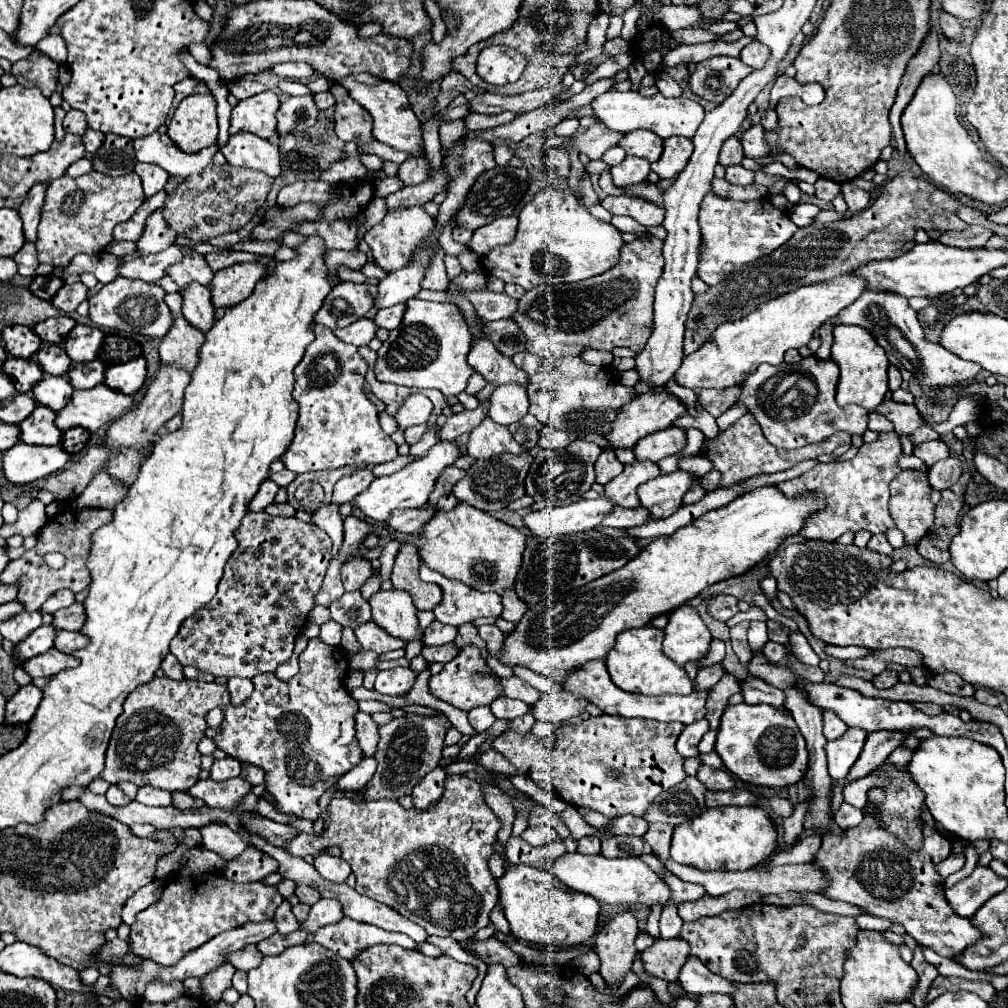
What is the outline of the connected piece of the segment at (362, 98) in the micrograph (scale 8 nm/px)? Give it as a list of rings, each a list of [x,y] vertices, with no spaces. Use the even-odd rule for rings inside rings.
[[[350,74],[350,76],[342,78],[338,84],[346,88],[346,92],[352,100],[356,100],[360,106],[364,106],[368,110],[368,114],[376,122],[376,128],[372,130],[372,134],[378,142],[388,144],[396,150],[404,150],[410,156],[418,156],[424,152],[424,148],[422,148],[422,124],[416,118],[416,114],[412,112],[410,102],[398,84],[376,78],[372,74]]]

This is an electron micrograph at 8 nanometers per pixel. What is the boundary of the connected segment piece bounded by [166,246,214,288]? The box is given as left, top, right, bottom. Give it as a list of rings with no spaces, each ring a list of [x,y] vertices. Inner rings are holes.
[[[182,246],[184,258],[180,262],[168,266],[166,276],[170,276],[180,288],[188,286],[190,282],[202,282],[204,286],[208,286],[214,272],[210,270],[210,266],[206,266],[204,256],[200,256],[194,248],[188,254],[186,254],[186,250],[190,250],[190,246]]]

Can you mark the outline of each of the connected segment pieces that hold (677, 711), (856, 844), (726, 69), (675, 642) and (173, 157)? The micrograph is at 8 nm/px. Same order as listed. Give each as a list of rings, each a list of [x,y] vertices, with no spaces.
[[[590,660],[584,666],[576,668],[574,672],[570,672],[563,680],[562,686],[568,692],[576,692],[578,696],[590,700],[592,704],[596,704],[602,712],[606,714],[620,714],[626,718],[652,718],[652,720],[660,720],[660,722],[672,722],[678,720],[682,724],[692,724],[696,720],[702,720],[706,714],[706,698],[708,692],[692,692],[688,696],[678,696],[678,694],[670,694],[670,696],[636,696],[636,694],[628,694],[624,690],[620,690],[608,676],[606,670],[606,660]]]
[[[870,788],[862,810],[864,820],[858,826],[848,828],[844,834],[824,836],[822,848],[814,860],[822,866],[822,870],[830,870],[830,878],[834,878],[824,896],[856,904],[872,916],[902,924],[920,946],[932,948],[938,956],[954,958],[982,934],[968,918],[958,916],[944,900],[944,878],[936,872],[936,864],[952,854],[952,840],[934,830],[930,824],[922,824],[922,848],[908,848],[900,838],[884,830],[878,820],[878,806],[884,798],[884,790]]]
[[[714,56],[694,64],[694,68],[690,70],[688,86],[698,98],[720,104],[750,72],[752,68],[742,64],[740,58]]]
[[[690,604],[672,610],[668,614],[668,624],[662,632],[662,652],[680,666],[704,658],[712,642],[710,630],[702,622],[696,608],[692,608]]]
[[[160,132],[136,138],[134,148],[136,148],[138,162],[158,164],[170,176],[180,176],[180,178],[186,178],[186,176],[210,166],[212,156],[218,150],[218,146],[214,144],[208,150],[202,150],[198,154],[186,154],[186,152],[178,150],[166,134],[160,134]]]

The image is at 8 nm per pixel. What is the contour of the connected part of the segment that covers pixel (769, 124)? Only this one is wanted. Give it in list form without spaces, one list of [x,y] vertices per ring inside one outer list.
[[[768,106],[768,108],[766,108],[766,112],[762,114],[762,120],[760,120],[760,124],[764,126],[764,130],[774,130],[774,128],[778,128],[776,112],[774,112],[774,108],[772,108],[772,106]]]

